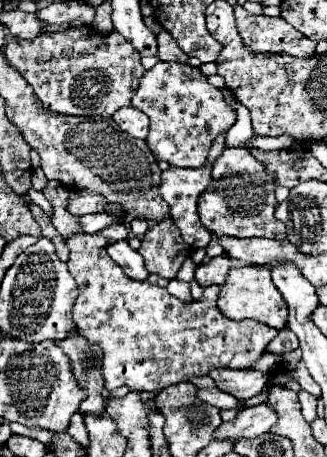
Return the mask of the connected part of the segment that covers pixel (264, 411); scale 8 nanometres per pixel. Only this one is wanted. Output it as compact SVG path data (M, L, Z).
M269 403L253 405L243 409L233 421L223 423L215 431L215 439L233 439L233 441L237 437L253 439L253 437L259 437L261 433L267 433L277 423L277 419L279 415Z

